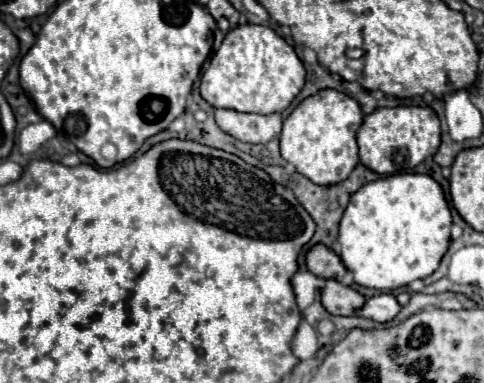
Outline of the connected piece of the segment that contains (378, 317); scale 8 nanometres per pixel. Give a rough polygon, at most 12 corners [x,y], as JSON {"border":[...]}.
{"border":[[394,294],[368,298],[356,314],[392,322],[402,306]]}

